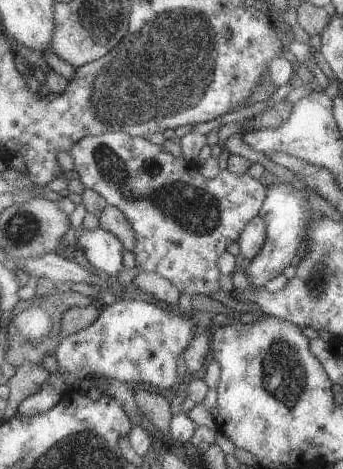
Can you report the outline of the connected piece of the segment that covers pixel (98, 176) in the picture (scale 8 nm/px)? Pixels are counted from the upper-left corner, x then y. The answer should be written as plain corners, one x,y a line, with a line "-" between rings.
107,132
101,135
84,137
69,152
74,160
74,171
78,172
81,182
87,189
101,194
108,205
116,208
128,217
136,234
135,269
139,272
158,273
169,280
180,293
204,294
220,290
218,281
223,275
218,267
218,258
226,252
229,244
236,242
244,227
259,214
260,207
267,195
267,187
250,173
233,175
227,169
216,178
209,179
200,173
199,162
190,162
176,158
166,151
164,145
156,145
144,137

